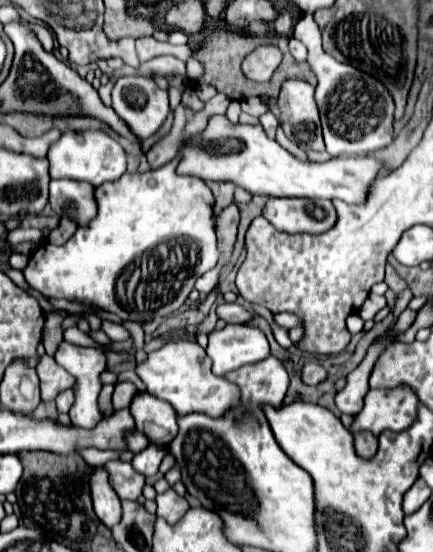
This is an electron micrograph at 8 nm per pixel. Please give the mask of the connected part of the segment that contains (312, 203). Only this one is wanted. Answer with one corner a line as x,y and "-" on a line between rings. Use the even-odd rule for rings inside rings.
268,198
262,216
282,232
320,234
334,226
336,210
330,200

